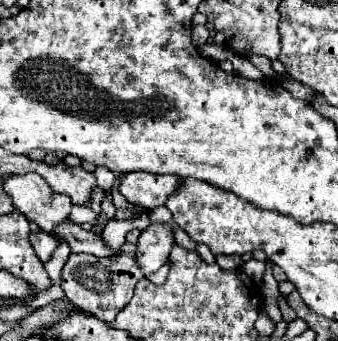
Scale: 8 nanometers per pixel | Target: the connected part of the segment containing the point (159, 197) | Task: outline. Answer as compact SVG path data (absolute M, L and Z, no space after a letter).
M130 172L120 180L120 194L132 204L152 210L166 202L166 198L176 190L178 182L178 176Z

